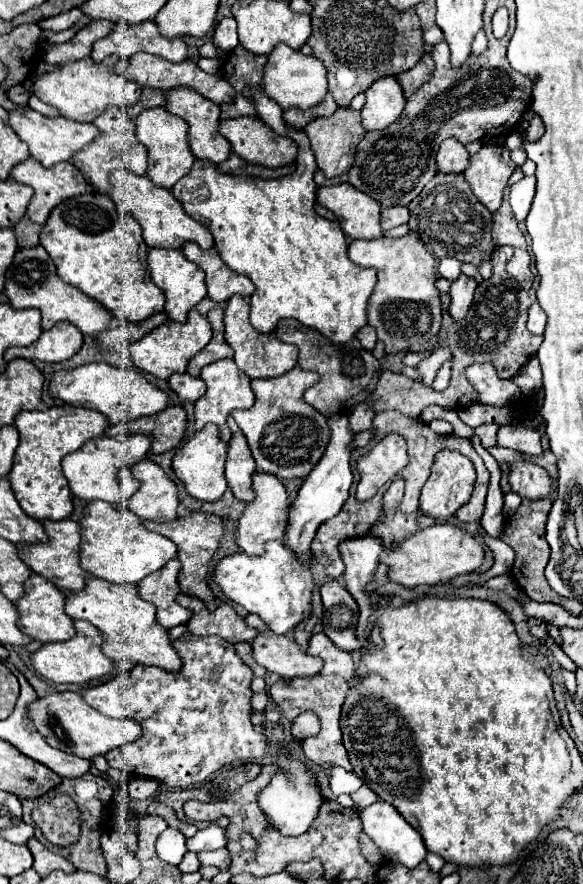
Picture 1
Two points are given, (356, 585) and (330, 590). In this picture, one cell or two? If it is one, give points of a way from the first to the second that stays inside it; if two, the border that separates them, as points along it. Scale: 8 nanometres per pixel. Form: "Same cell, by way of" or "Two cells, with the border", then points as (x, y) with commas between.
Two cells, with the border (341, 580), (342, 584), (345, 585), (348, 592), (352, 594), (354, 600), (358, 603), (359, 620), (356, 636), (358, 640), (361, 640)

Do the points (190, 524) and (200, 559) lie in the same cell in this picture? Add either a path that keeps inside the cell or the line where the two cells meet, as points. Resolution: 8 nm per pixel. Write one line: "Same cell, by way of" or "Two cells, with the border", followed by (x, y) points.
Same cell, by way of (199, 558)

